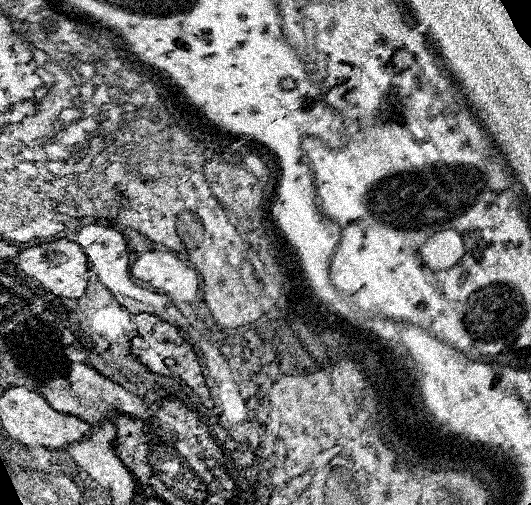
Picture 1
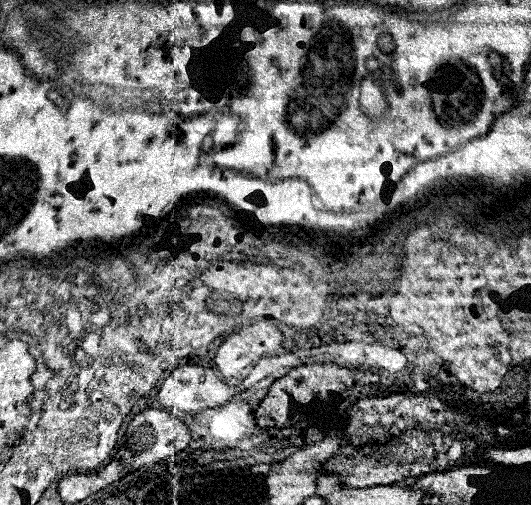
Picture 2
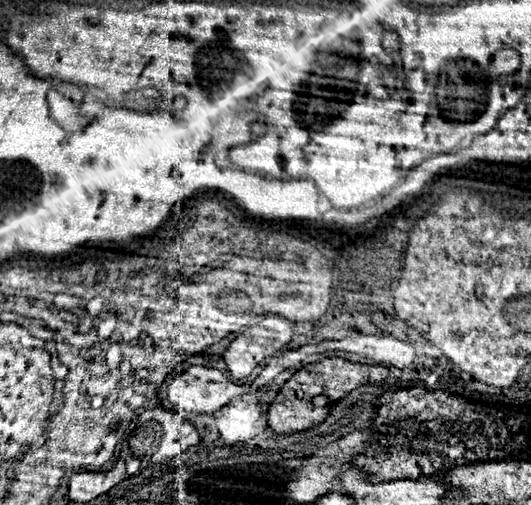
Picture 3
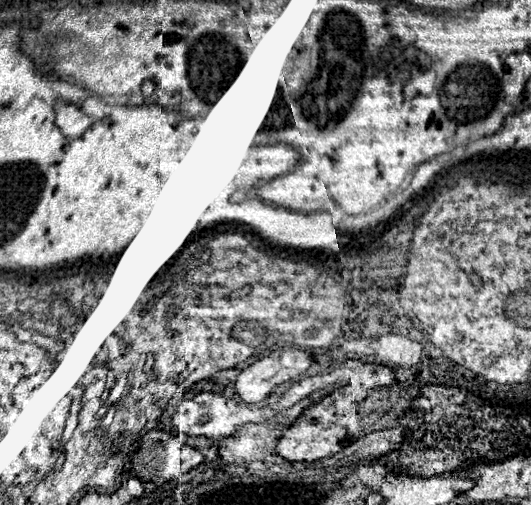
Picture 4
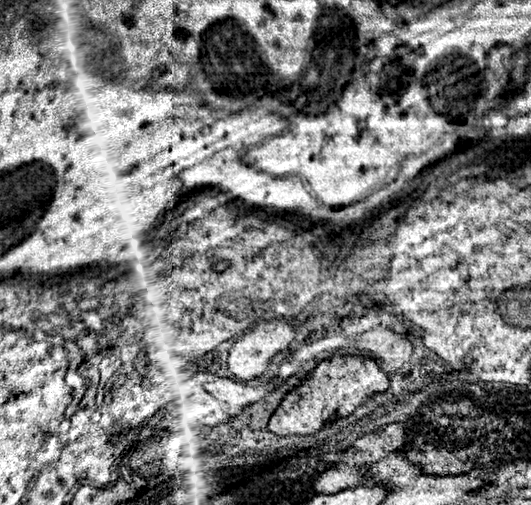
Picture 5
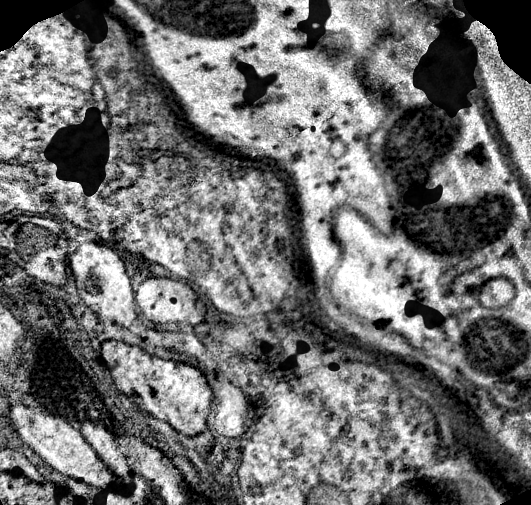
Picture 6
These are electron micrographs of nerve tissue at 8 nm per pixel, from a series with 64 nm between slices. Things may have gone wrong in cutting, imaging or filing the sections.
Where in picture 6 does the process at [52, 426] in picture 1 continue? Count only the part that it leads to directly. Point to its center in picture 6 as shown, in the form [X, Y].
[57, 443]

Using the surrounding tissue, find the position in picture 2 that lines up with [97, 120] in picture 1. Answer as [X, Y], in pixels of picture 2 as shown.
[75, 319]

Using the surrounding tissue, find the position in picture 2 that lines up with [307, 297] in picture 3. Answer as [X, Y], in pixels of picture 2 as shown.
[301, 301]

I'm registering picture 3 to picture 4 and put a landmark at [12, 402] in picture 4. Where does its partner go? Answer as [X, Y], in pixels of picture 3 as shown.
[23, 391]

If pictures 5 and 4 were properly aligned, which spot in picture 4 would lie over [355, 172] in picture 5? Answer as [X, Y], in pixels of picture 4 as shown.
[373, 180]

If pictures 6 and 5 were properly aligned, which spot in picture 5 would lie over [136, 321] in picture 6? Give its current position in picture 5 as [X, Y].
[266, 391]

